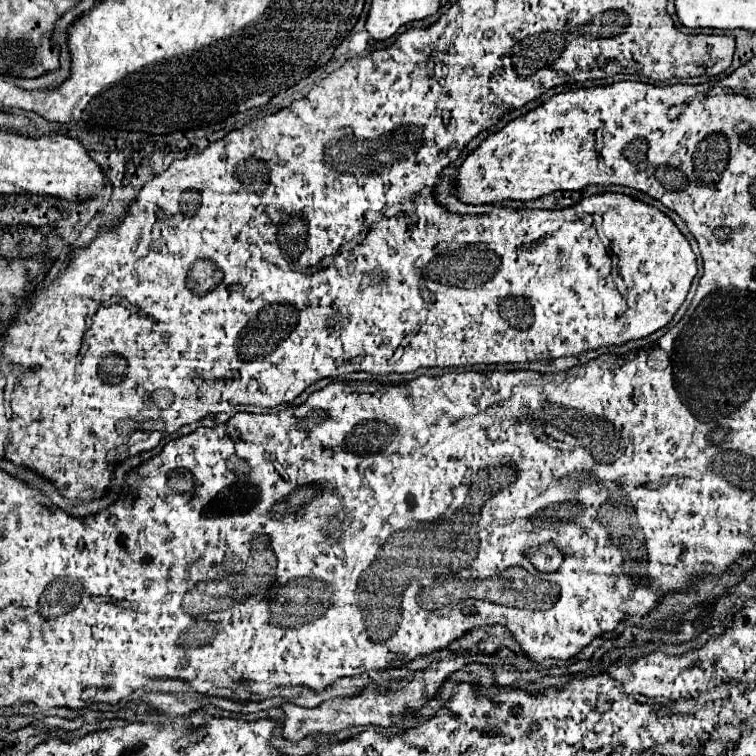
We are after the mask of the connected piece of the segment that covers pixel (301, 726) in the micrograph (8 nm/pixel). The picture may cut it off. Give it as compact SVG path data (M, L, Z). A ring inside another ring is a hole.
M460 655L456 659L442 659L432 663L426 671L416 671L414 673L414 681L406 681L406 685L398 691L388 691L384 695L378 695L376 687L368 687L362 695L350 697L350 699L332 699L322 703L316 709L304 709L292 703L284 703L282 699L266 699L262 703L258 703L258 709L272 709L272 707L280 707L284 711L284 723L282 723L282 735L294 743L298 743L300 739L314 735L314 733L338 733L346 727L360 727L360 725L376 725L376 727L392 727L404 713L418 713L422 709L422 705L434 697L438 697L440 687L446 679L450 679L450 675L458 669L462 669L464 665L468 665L472 661L472 655Z

